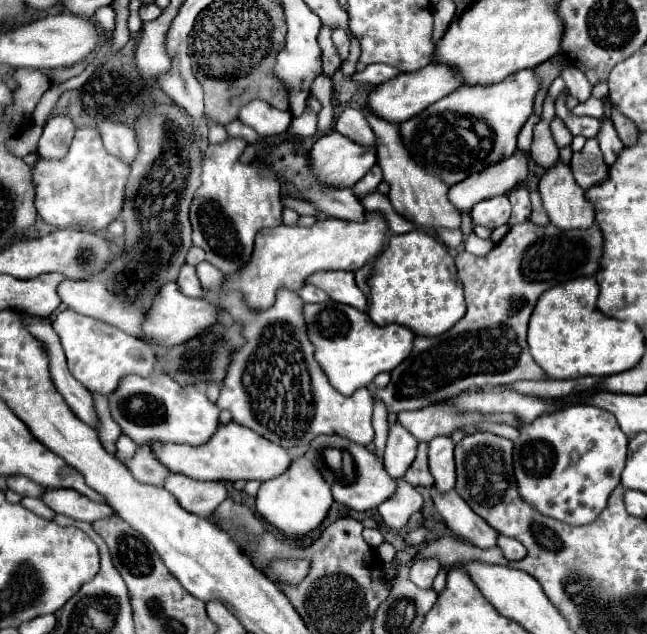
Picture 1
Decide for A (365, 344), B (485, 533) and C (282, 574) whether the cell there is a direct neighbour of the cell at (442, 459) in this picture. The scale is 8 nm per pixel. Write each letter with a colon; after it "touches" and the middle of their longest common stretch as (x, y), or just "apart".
A: apart
B: touches (440, 491)
C: apart

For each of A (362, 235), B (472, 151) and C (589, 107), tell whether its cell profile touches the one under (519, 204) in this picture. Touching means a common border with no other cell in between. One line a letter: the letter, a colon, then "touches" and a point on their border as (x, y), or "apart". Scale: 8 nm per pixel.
A: apart
B: apart
C: apart

